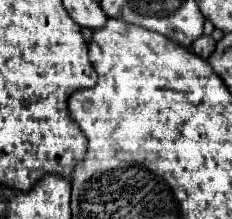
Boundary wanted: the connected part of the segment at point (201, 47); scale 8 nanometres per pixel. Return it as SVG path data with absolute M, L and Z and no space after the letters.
M202 35L202 37L198 37L198 39L192 43L192 51L194 51L196 55L200 55L202 59L208 59L210 53L214 51L214 45L216 45L216 41L214 41L210 35Z

